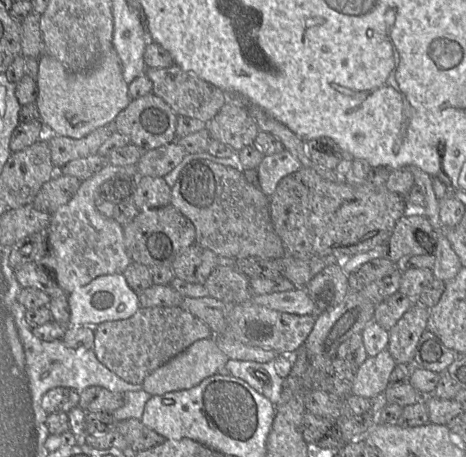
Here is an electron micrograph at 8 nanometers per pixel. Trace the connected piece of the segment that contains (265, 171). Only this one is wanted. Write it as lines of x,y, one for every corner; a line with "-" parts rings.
286,149
279,153
264,156
256,168
260,190
270,197
281,179
298,171
301,167
301,162

